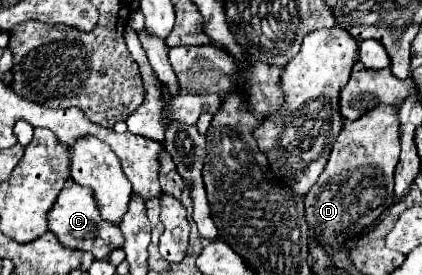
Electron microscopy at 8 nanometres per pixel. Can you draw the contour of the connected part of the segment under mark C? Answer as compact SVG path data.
M73 181L63 187L63 191L59 193L53 209L49 211L49 231L53 231L57 235L57 239L59 239L61 245L65 245L69 249L89 251L89 253L95 255L95 259L107 259L113 249L123 249L123 233L119 231L119 227L115 227L113 223L107 223L107 221L99 219L99 207L95 207L95 197L91 195L91 191L87 191L87 187L79 187Z

